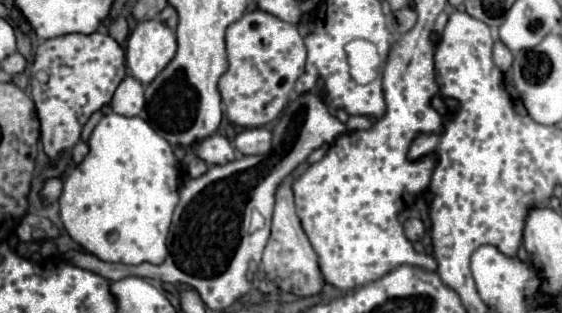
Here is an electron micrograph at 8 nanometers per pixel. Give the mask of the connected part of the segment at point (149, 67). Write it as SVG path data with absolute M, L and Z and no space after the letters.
M159 18L137 24L127 40L127 66L131 74L143 84L151 80L171 62L177 52L175 32Z

